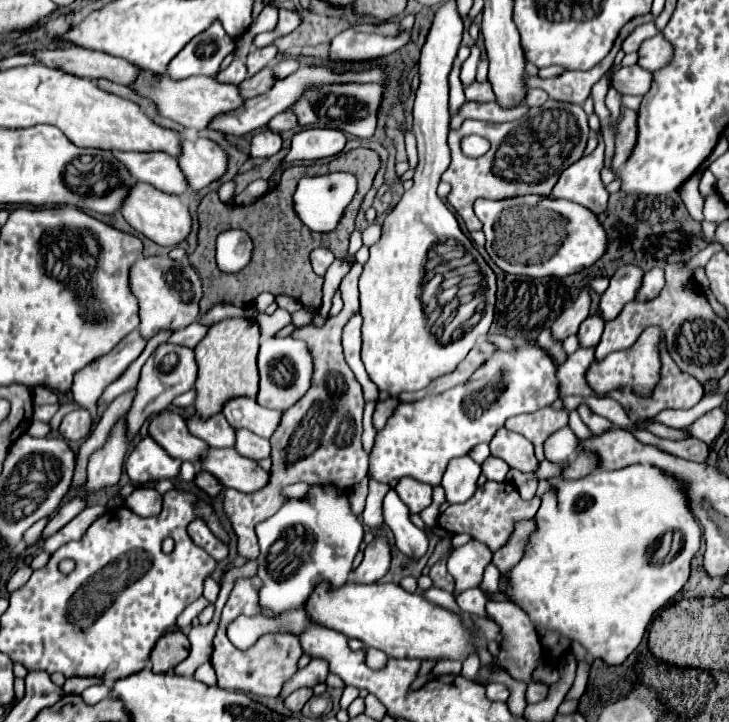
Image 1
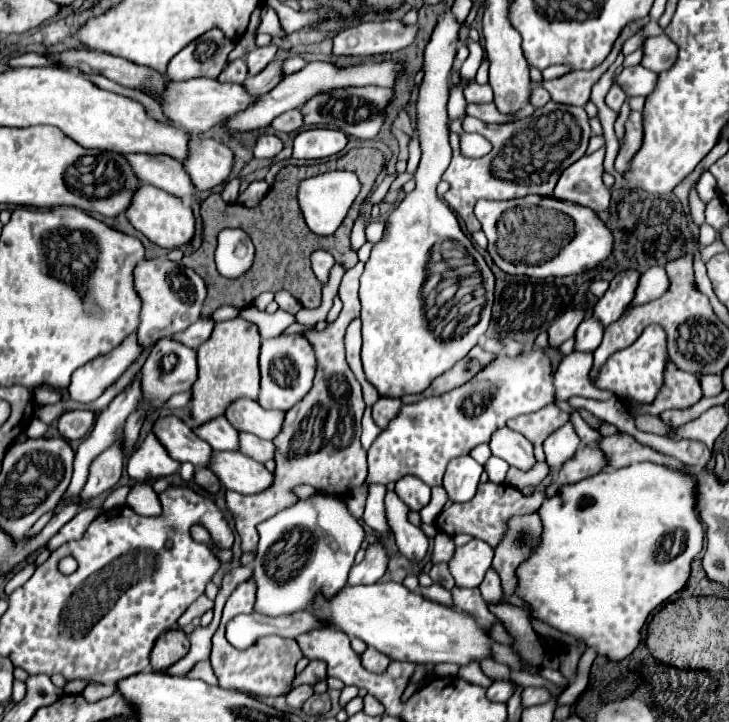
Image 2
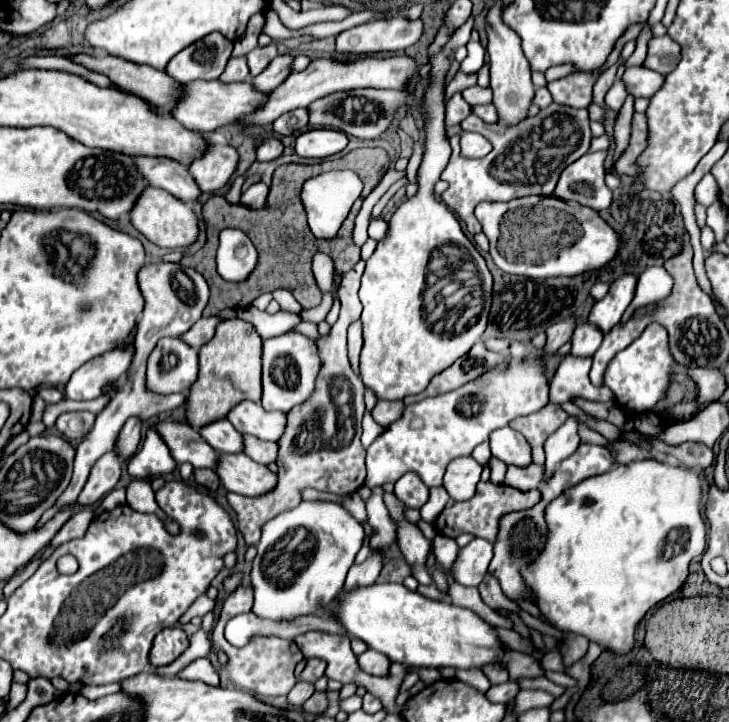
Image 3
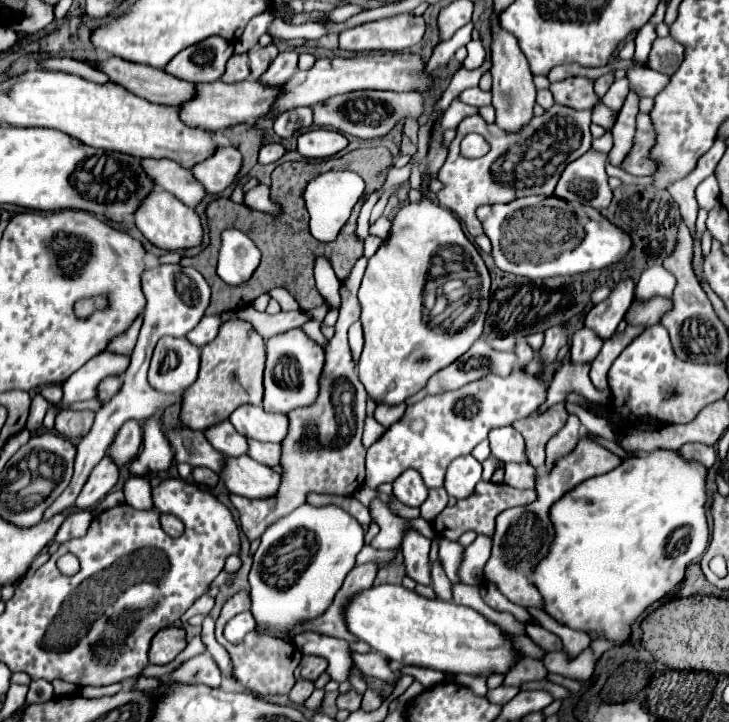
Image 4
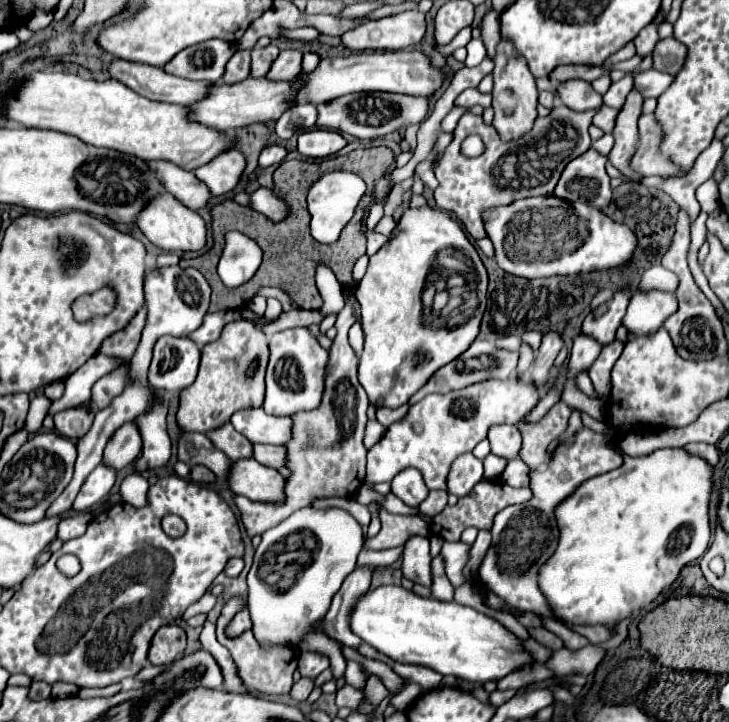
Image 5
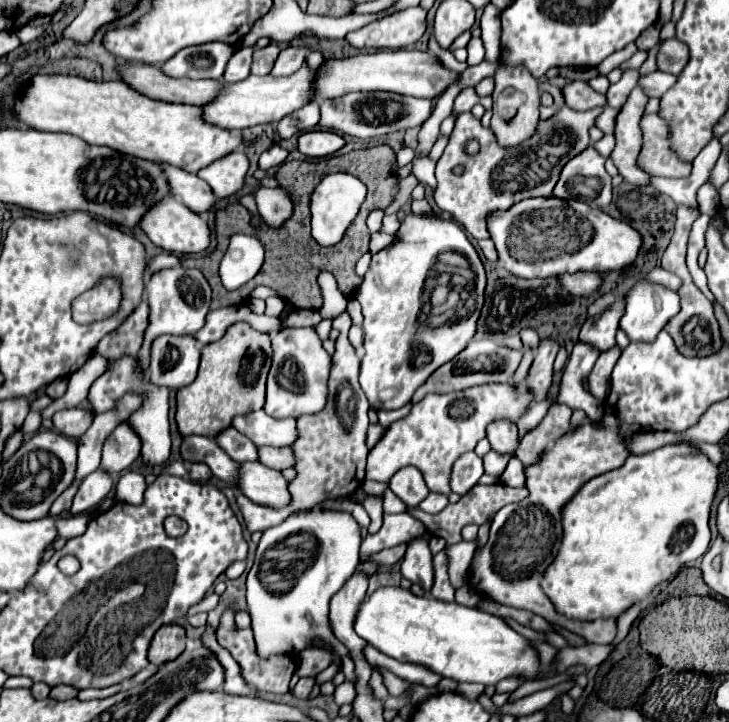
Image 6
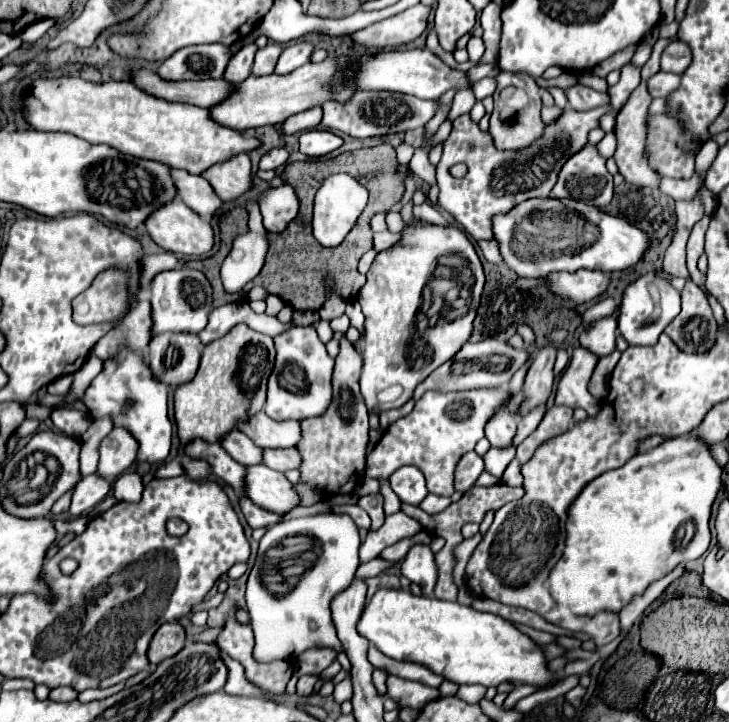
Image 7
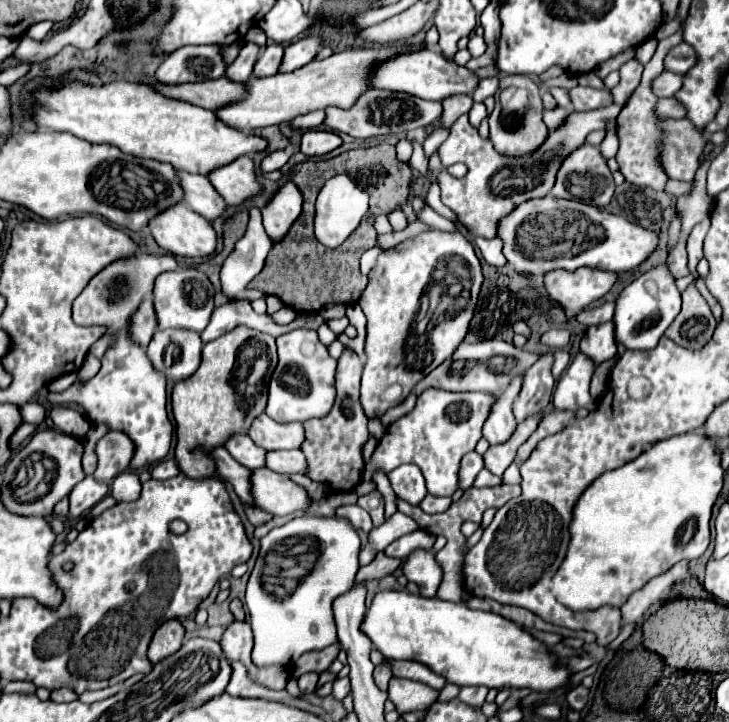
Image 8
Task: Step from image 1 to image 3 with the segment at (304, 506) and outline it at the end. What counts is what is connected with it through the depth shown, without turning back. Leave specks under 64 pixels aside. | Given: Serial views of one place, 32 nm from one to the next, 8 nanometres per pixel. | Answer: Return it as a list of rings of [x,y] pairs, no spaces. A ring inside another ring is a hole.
[[[324,500],[302,502],[296,508],[282,512],[274,520],[268,520],[262,528],[258,554],[254,558],[254,566],[250,572],[250,580],[254,586],[252,612],[258,614],[260,618],[292,620],[298,614],[314,614],[320,608],[328,606],[336,598],[336,594],[340,594],[346,574],[354,564],[354,556],[362,548],[362,540],[364,540],[362,524],[336,502],[324,502]]]

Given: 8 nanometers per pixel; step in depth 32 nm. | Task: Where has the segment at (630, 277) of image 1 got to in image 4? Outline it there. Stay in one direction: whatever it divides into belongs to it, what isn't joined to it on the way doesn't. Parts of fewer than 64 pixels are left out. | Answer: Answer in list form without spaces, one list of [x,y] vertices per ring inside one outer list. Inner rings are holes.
[[[632,278],[620,280],[620,282],[612,288],[610,296],[608,296],[604,302],[596,304],[596,306],[588,312],[584,324],[586,324],[588,328],[592,328],[602,340],[610,338],[610,336],[614,334],[614,330],[618,328],[620,320],[624,318],[626,310],[630,308],[632,300],[634,300],[634,286],[636,286],[636,284],[634,284]]]

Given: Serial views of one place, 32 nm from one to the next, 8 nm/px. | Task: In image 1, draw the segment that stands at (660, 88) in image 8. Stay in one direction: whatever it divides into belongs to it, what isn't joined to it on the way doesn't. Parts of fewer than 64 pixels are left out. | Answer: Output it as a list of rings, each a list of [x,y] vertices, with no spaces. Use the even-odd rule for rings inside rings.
[[[640,66],[618,68],[610,74],[610,86],[614,90],[618,90],[620,94],[644,96],[650,88],[650,82],[652,82],[652,72],[648,72]]]

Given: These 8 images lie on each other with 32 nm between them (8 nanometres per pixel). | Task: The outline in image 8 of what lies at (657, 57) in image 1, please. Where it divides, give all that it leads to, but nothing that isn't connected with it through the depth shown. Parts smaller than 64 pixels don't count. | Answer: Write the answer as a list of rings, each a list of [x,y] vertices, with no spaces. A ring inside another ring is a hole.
[[[680,42],[676,48],[668,50],[668,56],[664,58],[666,70],[676,72],[676,74],[686,74],[688,68],[692,68],[696,64],[696,54],[694,48],[688,46],[686,42]]]

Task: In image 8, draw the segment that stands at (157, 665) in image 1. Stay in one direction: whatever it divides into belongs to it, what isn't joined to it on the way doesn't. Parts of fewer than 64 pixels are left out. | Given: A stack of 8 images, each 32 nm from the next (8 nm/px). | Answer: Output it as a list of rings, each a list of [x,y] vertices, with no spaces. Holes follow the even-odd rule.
[[[168,620],[164,626],[160,626],[150,642],[150,648],[148,648],[148,660],[152,664],[172,656],[174,652],[180,650],[184,642],[184,628],[178,620]]]

